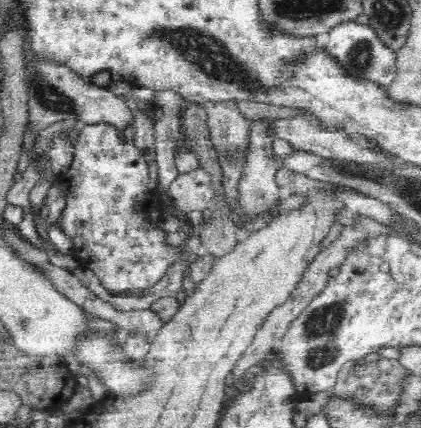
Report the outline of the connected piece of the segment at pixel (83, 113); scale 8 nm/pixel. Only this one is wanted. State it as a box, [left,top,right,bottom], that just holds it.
[23,50,133,150]

